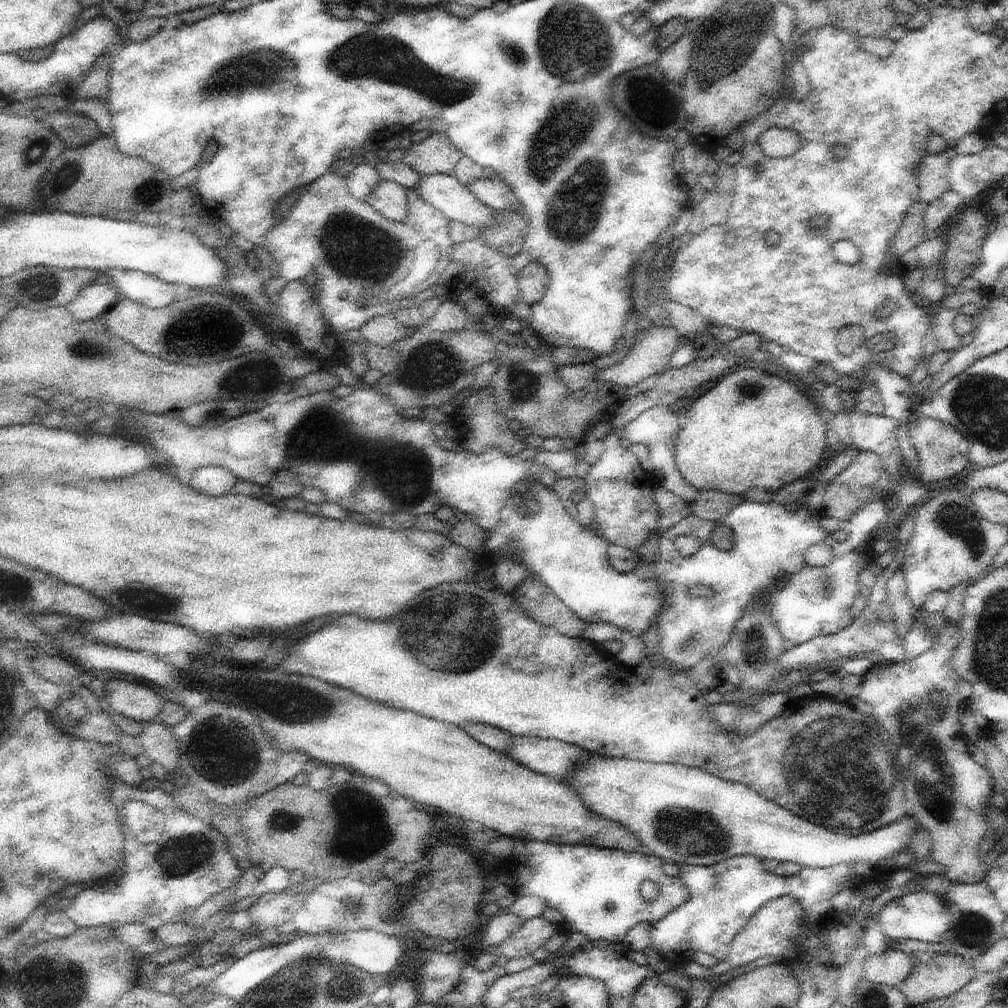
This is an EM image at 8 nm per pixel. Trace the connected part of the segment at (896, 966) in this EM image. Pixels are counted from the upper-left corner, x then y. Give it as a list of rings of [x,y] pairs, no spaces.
[[[886,949],[885,953],[876,954],[866,959],[863,976],[866,980],[884,984],[884,986],[900,987],[916,966],[916,955],[906,954],[900,950]]]

